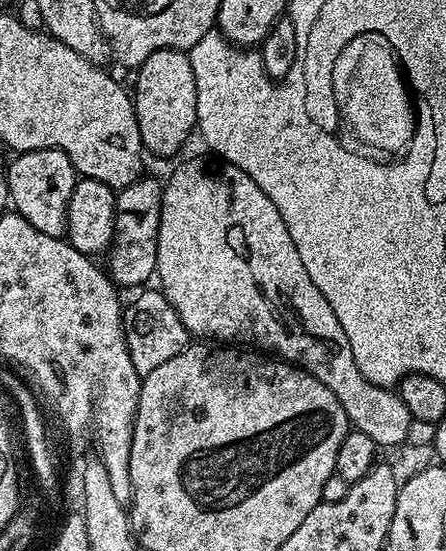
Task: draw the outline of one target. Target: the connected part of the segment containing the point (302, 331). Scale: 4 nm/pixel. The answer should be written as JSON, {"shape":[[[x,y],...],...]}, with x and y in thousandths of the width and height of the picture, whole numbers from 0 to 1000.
{"shape":[[[482,283],[439,285],[404,299],[377,328],[365,330],[363,397],[354,405],[354,470],[348,501],[359,503],[354,523],[368,541],[399,564],[399,579],[439,615],[473,615],[484,623],[536,623],[599,637],[621,650],[700,677],[713,695],[749,710],[749,724],[767,731],[789,779],[830,789],[848,811],[906,808],[926,771],[919,746],[886,704],[834,699],[803,673],[785,615],[758,586],[758,572],[731,550],[731,535],[704,521],[686,483],[623,390],[623,376],[605,368],[596,347],[534,303]]]}

